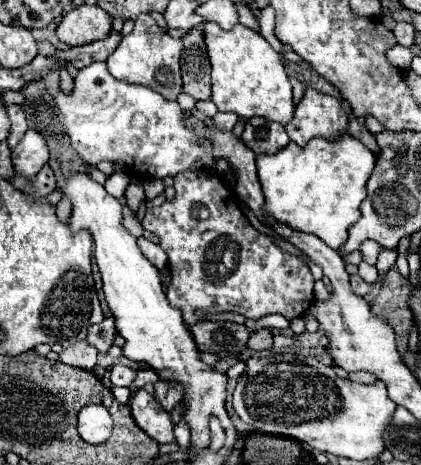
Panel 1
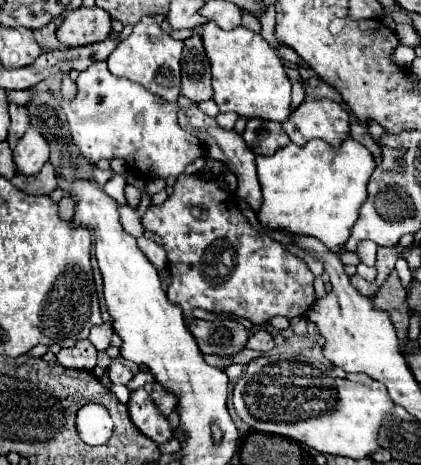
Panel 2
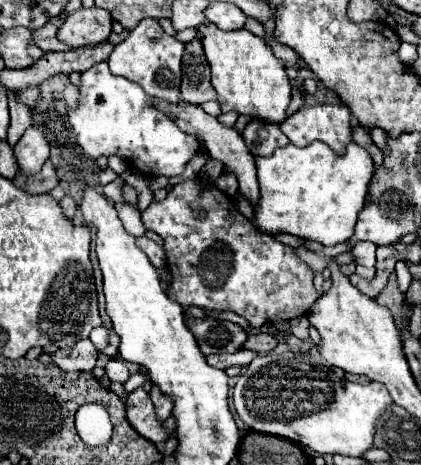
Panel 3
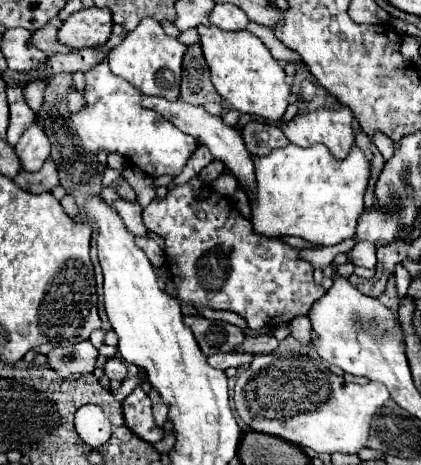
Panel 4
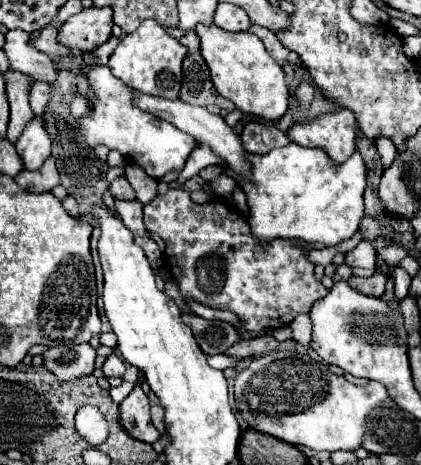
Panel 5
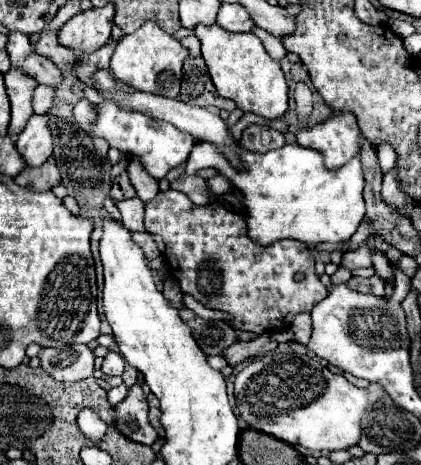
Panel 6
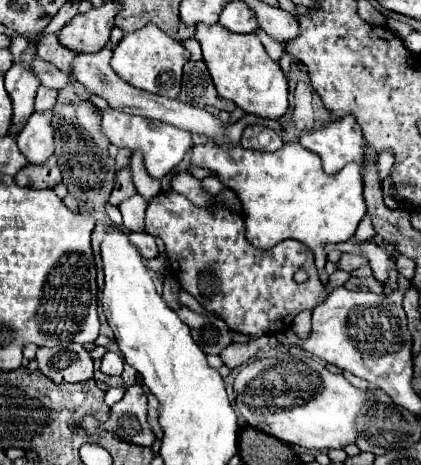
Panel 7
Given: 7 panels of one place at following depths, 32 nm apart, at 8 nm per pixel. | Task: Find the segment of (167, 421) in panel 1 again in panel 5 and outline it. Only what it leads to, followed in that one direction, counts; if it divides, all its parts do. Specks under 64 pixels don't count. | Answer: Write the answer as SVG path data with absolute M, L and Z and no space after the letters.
M138 384L120 404L120 422L130 436L146 444L154 444L160 438L160 432L154 428L150 420L150 400Z

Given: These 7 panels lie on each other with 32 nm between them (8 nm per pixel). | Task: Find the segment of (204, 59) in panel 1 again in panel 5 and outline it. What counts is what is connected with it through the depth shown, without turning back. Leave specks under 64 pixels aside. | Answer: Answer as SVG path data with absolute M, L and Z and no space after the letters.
M200 52L188 54L184 58L184 76L182 76L182 90L180 90L180 100L194 104L194 106L208 106L208 104L220 104L228 112L234 108L230 102L224 104L220 94L216 92L212 80L210 80L210 70L202 58Z

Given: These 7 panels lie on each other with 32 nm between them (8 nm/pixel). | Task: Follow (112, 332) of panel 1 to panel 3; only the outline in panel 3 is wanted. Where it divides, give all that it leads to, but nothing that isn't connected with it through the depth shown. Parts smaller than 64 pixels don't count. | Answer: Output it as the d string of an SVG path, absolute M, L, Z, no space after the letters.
M98 326L98 328L94 328L94 330L90 332L90 340L92 340L92 344L94 344L98 350L102 350L102 348L108 346L108 334L110 334L110 328Z

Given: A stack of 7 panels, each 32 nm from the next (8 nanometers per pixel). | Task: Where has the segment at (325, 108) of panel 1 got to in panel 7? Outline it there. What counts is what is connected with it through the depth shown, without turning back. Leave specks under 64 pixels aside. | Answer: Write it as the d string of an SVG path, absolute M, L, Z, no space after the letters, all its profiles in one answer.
M350 114L326 124L324 128L304 132L298 142L306 150L320 154L326 172L338 172L352 160L362 162L366 144L358 122Z

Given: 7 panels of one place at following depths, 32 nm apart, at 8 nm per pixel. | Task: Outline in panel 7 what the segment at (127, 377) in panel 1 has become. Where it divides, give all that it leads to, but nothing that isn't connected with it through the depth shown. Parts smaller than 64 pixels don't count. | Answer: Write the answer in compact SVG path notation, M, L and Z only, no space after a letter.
M108 352L104 358L102 358L102 372L108 374L108 376L118 376L122 374L122 366L124 366L124 360L120 354L116 352Z

